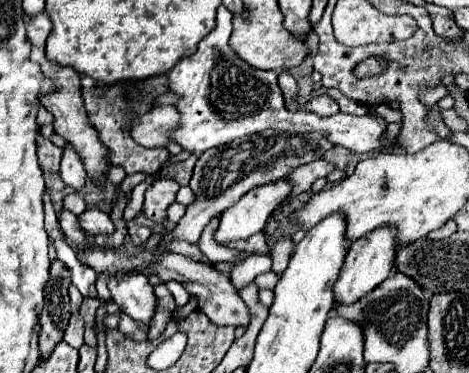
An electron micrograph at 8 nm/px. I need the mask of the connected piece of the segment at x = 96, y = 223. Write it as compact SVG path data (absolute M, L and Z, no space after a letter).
M87 209L81 217L81 227L89 233L89 235L113 235L115 233L115 225L111 221L111 215L101 211L101 209Z

